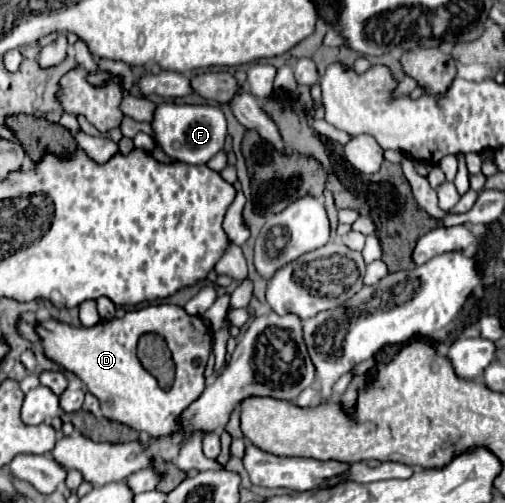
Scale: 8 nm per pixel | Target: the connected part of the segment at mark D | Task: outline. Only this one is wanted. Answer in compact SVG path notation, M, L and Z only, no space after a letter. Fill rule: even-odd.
M149 304L141 310L129 310L123 318L101 320L91 328L75 328L57 320L45 320L37 326L43 340L45 356L77 374L87 390L101 402L101 412L109 420L117 420L137 432L147 432L151 438L171 436L179 432L179 416L189 408L205 388L205 366L211 354L213 338L201 316L187 314L181 306ZM145 332L161 334L175 362L175 388L179 396L167 396L137 360L137 340Z

